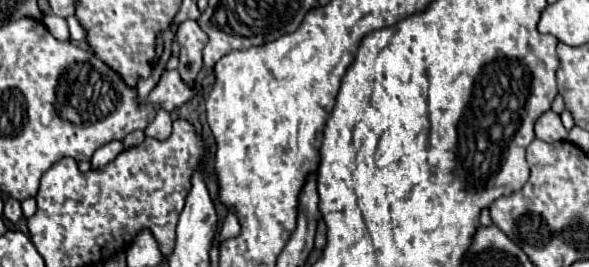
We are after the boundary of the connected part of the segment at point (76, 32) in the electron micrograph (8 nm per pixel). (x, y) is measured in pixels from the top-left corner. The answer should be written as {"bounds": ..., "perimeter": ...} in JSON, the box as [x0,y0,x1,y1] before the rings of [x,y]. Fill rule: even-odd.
{"bounds":[66,16,86,42],"perimeter":[[[68,16],[66,20],[68,20],[68,26],[70,26],[70,40],[72,40],[72,42],[82,42],[82,40],[86,40],[86,30],[84,30],[82,24],[78,22],[78,18],[76,18],[76,16]]]}

